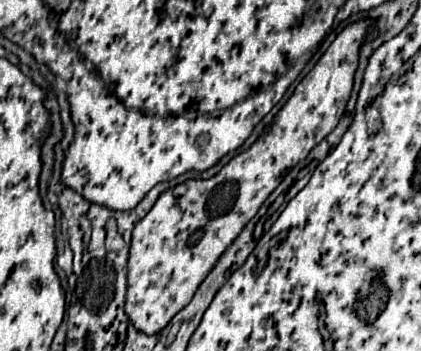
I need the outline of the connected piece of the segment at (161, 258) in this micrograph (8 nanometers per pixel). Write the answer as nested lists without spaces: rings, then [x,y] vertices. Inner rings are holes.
[[[370,17],[346,25],[330,43],[326,53],[320,57],[320,61],[316,63],[308,79],[302,79],[298,83],[292,97],[274,115],[272,123],[260,133],[256,143],[250,149],[238,153],[238,157],[232,157],[228,165],[224,165],[214,177],[206,181],[188,179],[186,183],[180,183],[178,187],[160,193],[150,213],[132,231],[132,243],[130,243],[128,293],[126,293],[124,311],[138,331],[144,331],[148,335],[162,331],[168,325],[168,321],[184,305],[190,303],[198,285],[210,273],[210,269],[214,267],[218,257],[226,251],[226,247],[238,237],[244,225],[256,215],[264,199],[278,187],[284,175],[298,161],[302,161],[312,151],[312,147],[316,147],[338,125],[338,119],[342,117],[352,91],[354,73],[358,69],[358,59],[360,59],[360,45],[364,45],[364,37],[368,37],[372,29],[376,29],[376,21],[372,21]]]

